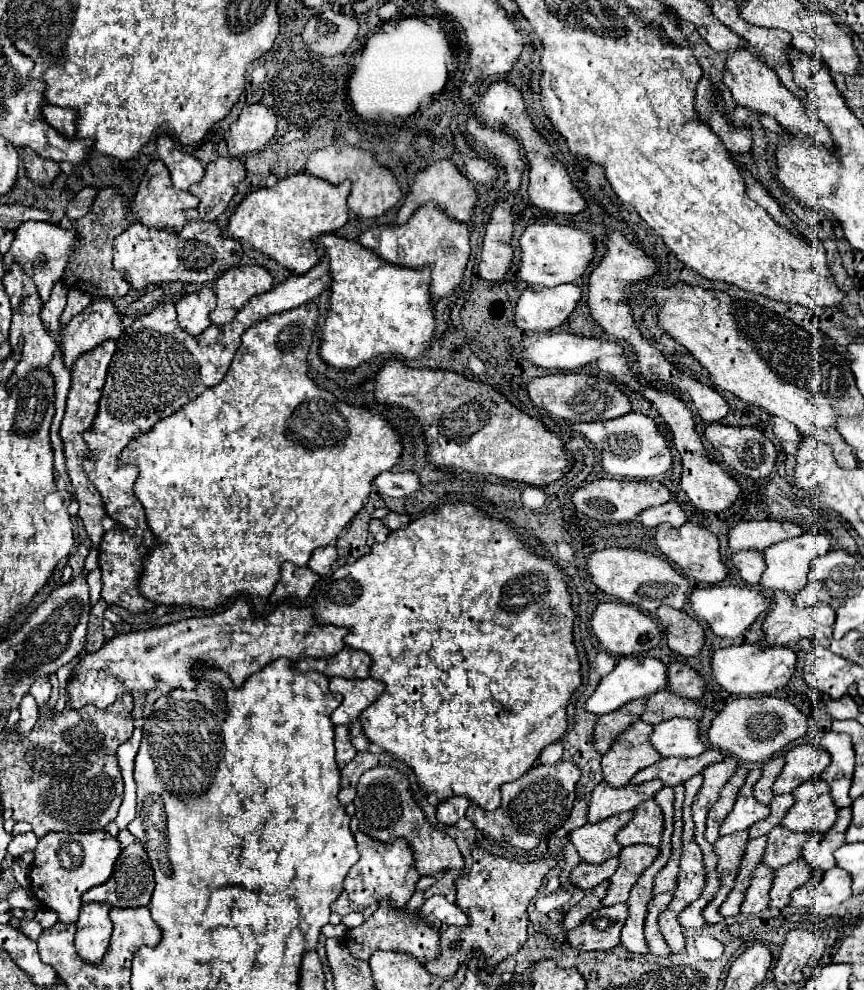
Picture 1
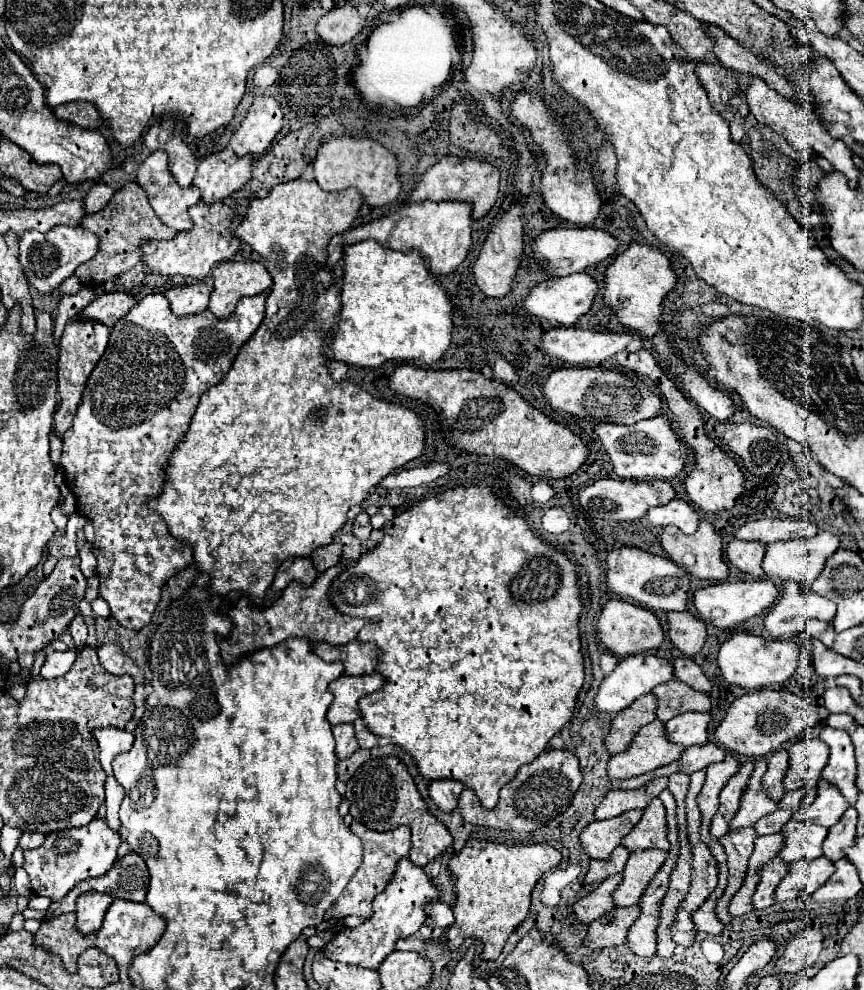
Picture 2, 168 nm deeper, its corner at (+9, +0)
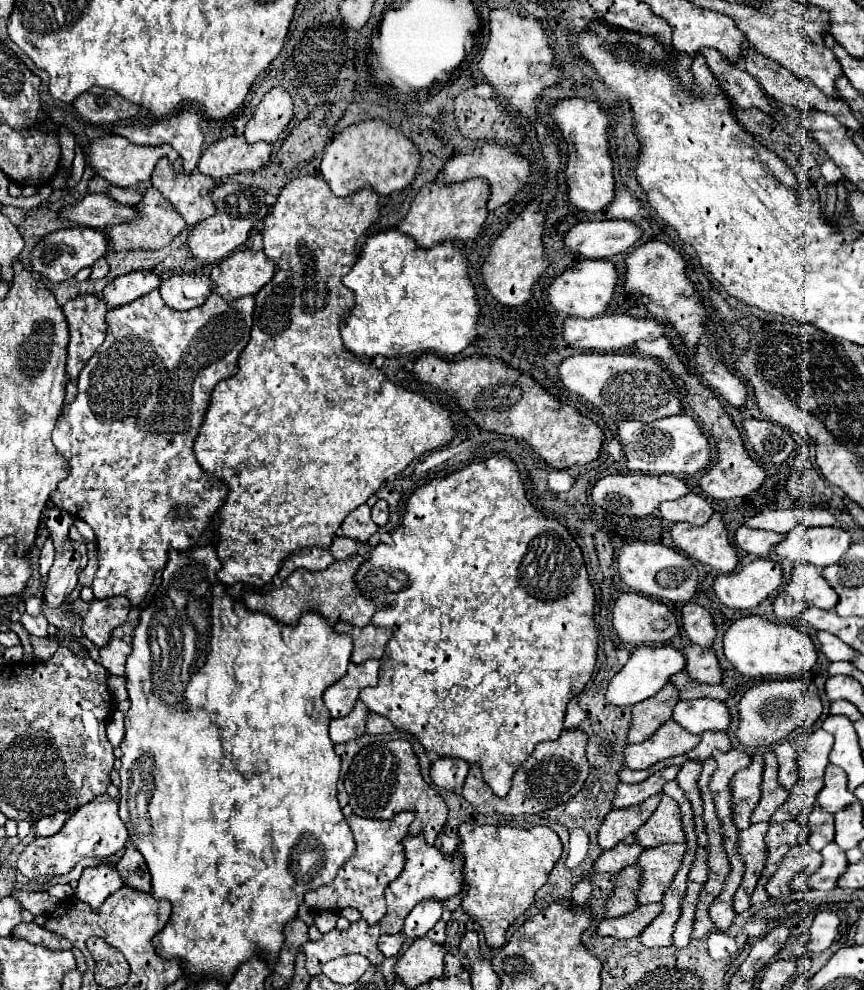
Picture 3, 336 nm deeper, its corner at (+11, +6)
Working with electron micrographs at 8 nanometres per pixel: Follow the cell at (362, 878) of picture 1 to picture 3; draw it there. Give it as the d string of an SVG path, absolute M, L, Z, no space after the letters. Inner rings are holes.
M401 812L393 820L369 820L359 816L349 816L347 824L355 836L357 852L345 862L341 872L337 874L337 880L333 884L319 888L315 892L305 894L307 908L317 912L341 912L343 908L351 906L361 912L361 918L369 924L377 924L385 916L385 898L383 890L399 876L405 856L403 856L403 844L401 840L407 836L409 824L413 822L413 812Z

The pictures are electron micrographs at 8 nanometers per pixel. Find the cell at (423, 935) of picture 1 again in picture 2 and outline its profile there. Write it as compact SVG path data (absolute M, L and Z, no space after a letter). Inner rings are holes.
M401 858L393 880L385 888L385 892L381 892L375 898L375 914L357 928L341 930L323 948L325 956L331 960L337 960L337 962L343 962L343 964L359 964L359 966L377 970L379 964L383 962L383 952L387 956L389 952L393 952L395 942L399 938L407 938L407 936L415 934L421 928L421 924L425 922L423 906L429 902L437 902L439 896L441 894L439 894L437 886L433 884L433 880L427 876L427 872L421 866L415 866L409 858Z

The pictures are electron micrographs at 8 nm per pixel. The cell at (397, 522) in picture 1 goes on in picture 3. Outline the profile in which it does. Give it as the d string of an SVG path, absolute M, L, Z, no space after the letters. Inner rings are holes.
M377 500L375 506L371 508L371 520L377 526L385 526L387 518L389 518L389 506L387 506L387 502L385 500Z

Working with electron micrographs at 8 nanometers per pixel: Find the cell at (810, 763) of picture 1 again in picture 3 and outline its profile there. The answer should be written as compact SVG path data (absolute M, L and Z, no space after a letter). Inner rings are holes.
M815 730L809 740L799 748L799 778L823 778L825 766L829 764L827 756L833 748L833 736L825 730Z

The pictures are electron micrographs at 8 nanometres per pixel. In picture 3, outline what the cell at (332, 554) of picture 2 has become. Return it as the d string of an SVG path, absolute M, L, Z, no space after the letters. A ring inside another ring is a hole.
M333 538L333 544L329 548L329 552L333 554L333 558L343 560L343 556L351 556L357 552L357 542L351 538Z

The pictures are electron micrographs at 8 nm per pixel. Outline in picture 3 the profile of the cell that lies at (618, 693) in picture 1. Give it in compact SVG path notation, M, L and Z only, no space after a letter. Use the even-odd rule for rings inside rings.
M639 646L631 654L627 664L609 682L605 700L613 706L633 706L633 704L657 694L669 682L669 678L673 674L681 672L683 668L685 668L685 658L673 646Z

